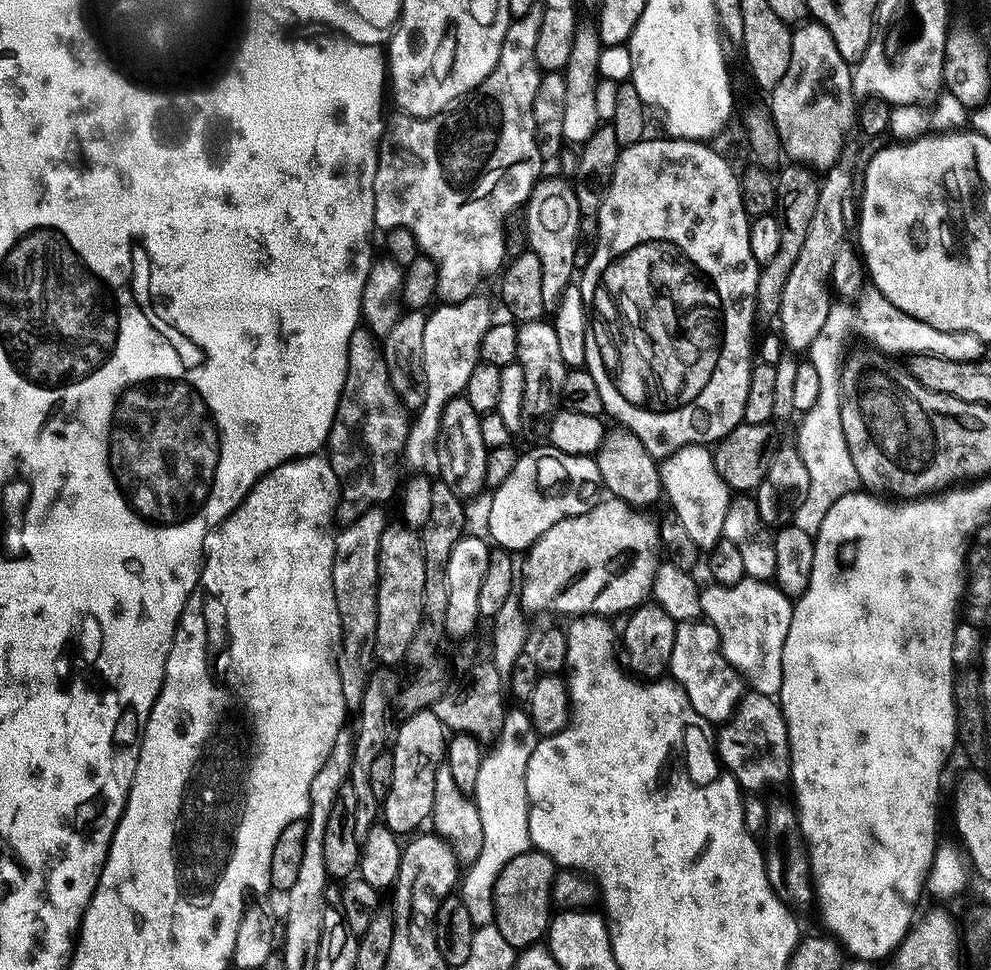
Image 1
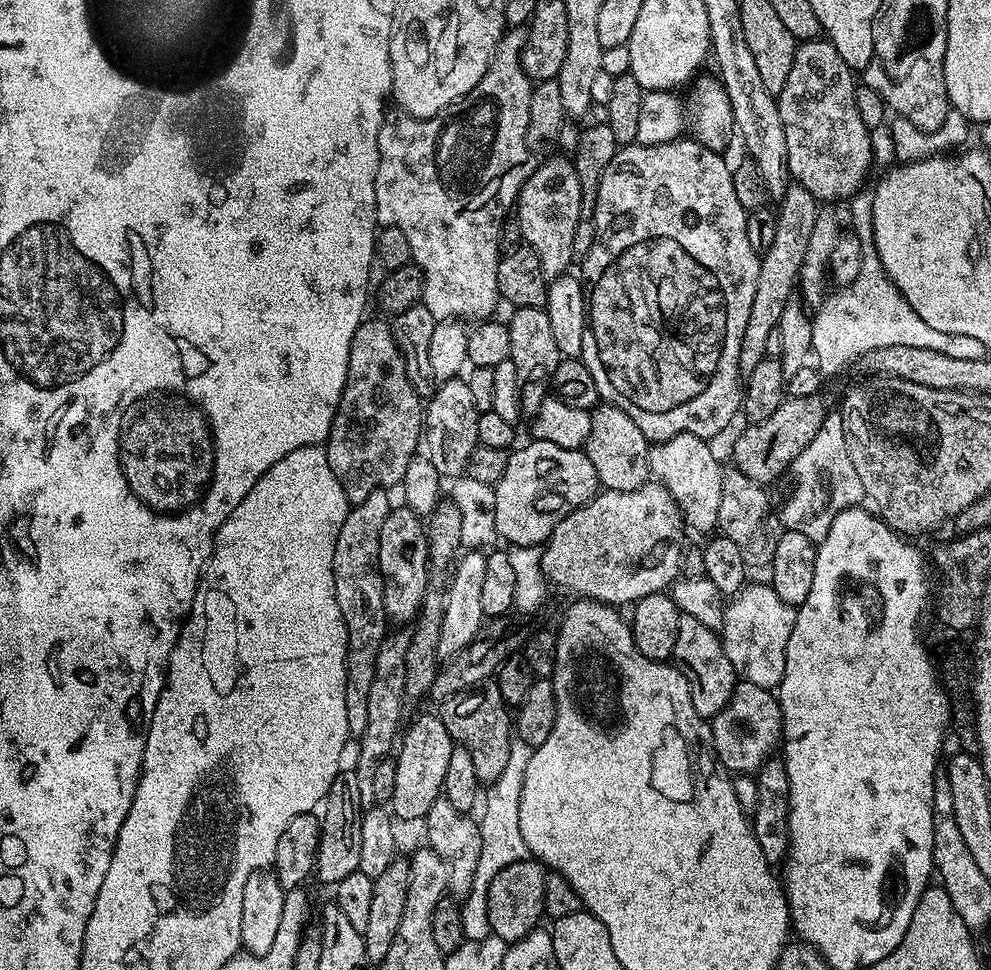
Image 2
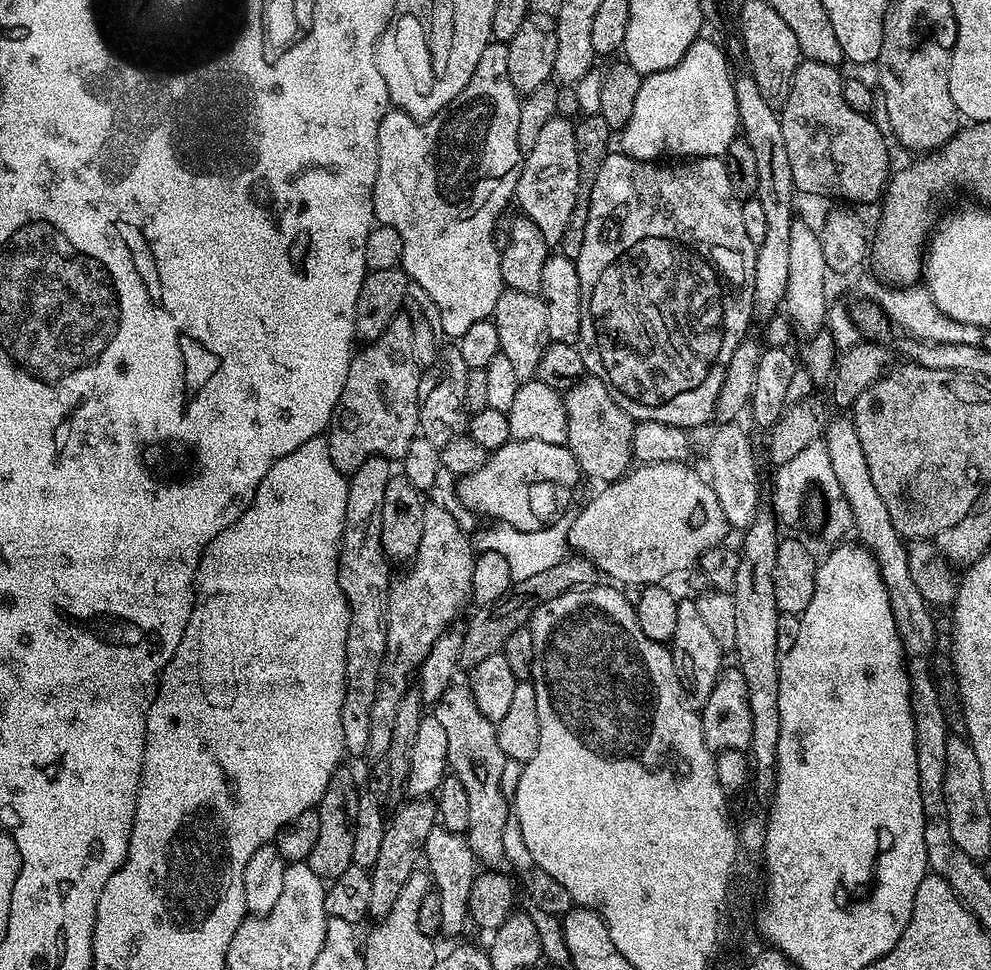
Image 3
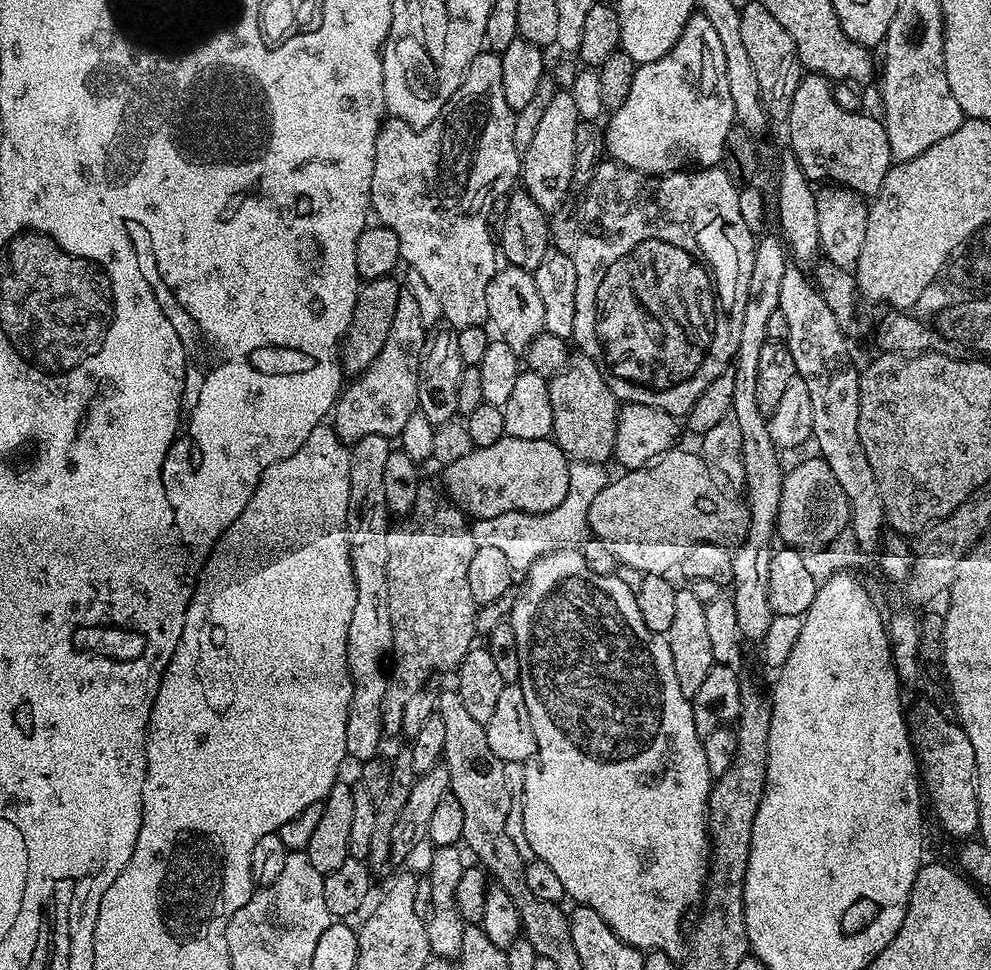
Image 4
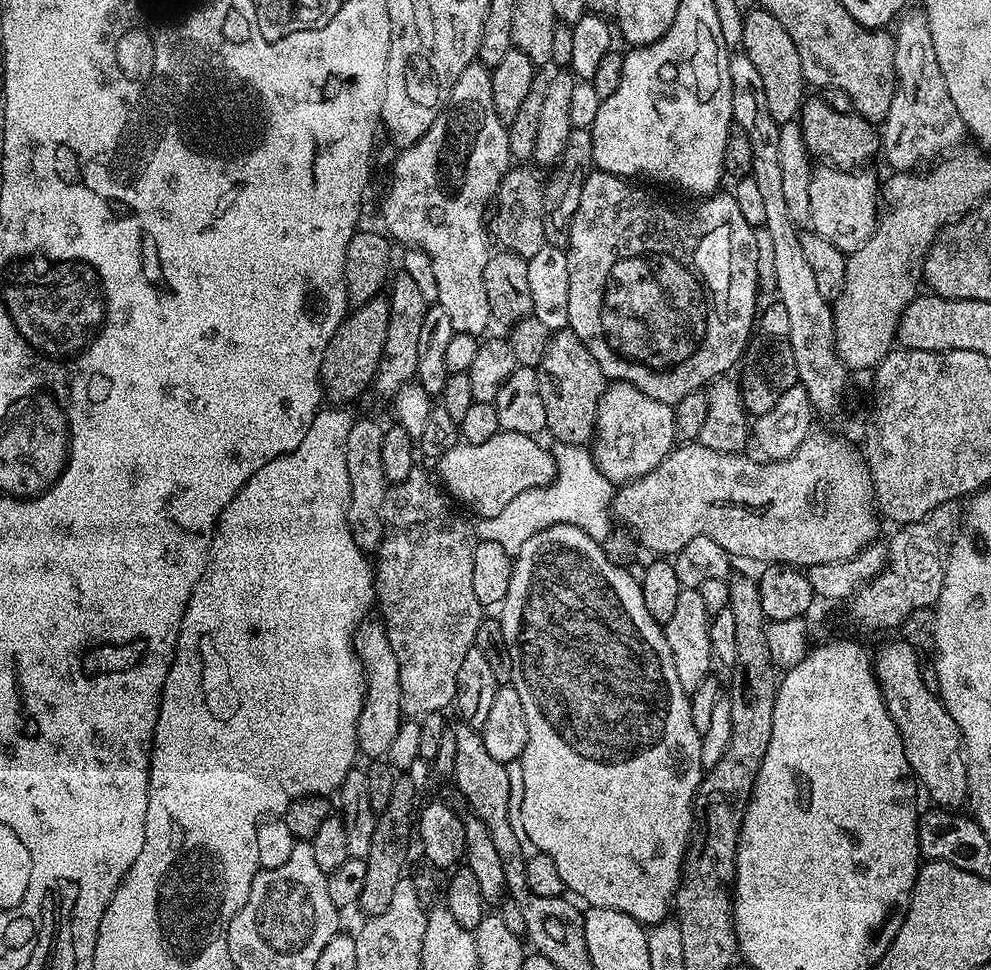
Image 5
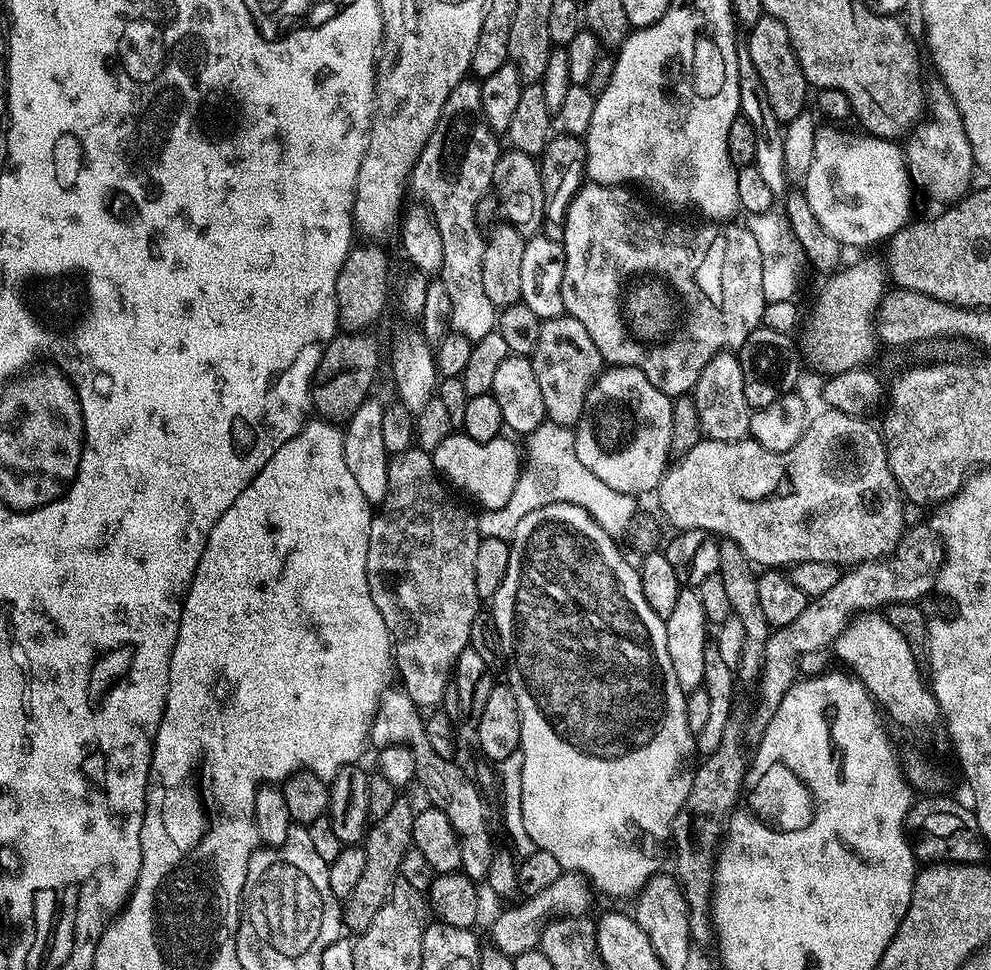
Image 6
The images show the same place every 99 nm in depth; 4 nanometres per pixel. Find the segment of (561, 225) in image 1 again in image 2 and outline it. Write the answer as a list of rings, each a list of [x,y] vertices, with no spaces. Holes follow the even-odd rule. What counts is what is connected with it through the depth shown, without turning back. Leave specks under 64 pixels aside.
[[[549,155],[535,165],[530,178],[520,188],[514,205],[514,216],[520,219],[523,243],[538,254],[545,277],[563,276],[573,267],[572,247],[574,246],[574,226],[578,226],[582,190],[578,186],[575,163],[567,155]]]

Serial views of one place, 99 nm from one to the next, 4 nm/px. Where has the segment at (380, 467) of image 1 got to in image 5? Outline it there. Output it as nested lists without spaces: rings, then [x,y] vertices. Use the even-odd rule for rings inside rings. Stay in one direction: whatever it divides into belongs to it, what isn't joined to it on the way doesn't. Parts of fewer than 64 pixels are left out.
[[[403,270],[397,271],[390,280],[387,289],[388,325],[386,326],[386,346],[380,359],[380,369],[376,372],[374,388],[388,398],[396,393],[416,376],[418,366],[418,338],[421,337],[422,322],[425,321],[429,308],[426,298],[422,298],[422,290],[418,290],[414,278]]]

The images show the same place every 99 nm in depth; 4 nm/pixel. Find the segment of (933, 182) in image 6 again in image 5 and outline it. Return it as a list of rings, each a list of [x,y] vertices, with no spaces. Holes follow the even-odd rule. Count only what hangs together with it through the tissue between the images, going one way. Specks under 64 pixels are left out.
[[[905,11],[895,25],[896,93],[888,116],[882,121],[882,156],[896,172],[915,169],[916,156],[939,157],[959,149],[966,140],[962,114],[958,114],[958,106],[954,106],[954,98],[950,98],[950,90],[946,90],[942,66],[938,66],[938,54],[934,54],[928,17],[923,11],[912,11]]]

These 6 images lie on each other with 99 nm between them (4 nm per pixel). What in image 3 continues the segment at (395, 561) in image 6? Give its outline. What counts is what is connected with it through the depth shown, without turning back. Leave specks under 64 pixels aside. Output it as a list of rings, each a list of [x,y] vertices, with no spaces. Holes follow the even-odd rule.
[[[432,502],[427,505],[422,514],[422,542],[418,542],[418,550],[416,555],[412,557],[410,563],[407,565],[408,573],[405,574],[401,580],[393,579],[388,590],[388,633],[386,634],[386,642],[388,647],[384,654],[384,662],[380,670],[380,687],[376,690],[376,705],[372,707],[372,717],[370,718],[370,738],[368,739],[367,755],[372,758],[384,758],[388,755],[388,747],[390,746],[390,734],[392,733],[392,723],[396,717],[396,707],[399,706],[400,699],[403,698],[404,693],[410,687],[408,679],[417,675],[418,669],[428,656],[428,651],[438,642],[438,638],[443,632],[449,631],[453,627],[452,624],[456,620],[456,615],[463,610],[464,607],[469,607],[470,597],[472,595],[472,571],[474,570],[474,562],[476,556],[474,555],[474,544],[466,533],[459,528],[458,522],[455,520],[453,513],[449,511],[443,503]]]

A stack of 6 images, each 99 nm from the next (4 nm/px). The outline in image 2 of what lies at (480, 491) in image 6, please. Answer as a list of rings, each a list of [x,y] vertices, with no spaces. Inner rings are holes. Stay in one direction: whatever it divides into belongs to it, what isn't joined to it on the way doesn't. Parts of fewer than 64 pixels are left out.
[[[538,439],[531,443],[525,448],[517,447],[509,455],[506,470],[494,486],[499,539],[509,540],[507,543],[512,546],[543,545],[558,522],[575,508],[583,508],[601,487],[598,474],[583,450],[554,446],[554,442]]]

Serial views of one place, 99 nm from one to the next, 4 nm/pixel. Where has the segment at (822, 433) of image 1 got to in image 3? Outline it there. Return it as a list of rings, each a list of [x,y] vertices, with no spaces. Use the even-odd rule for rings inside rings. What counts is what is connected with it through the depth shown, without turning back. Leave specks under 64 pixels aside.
[[[823,439],[816,440],[810,446],[806,446],[806,450],[802,450],[802,454],[798,454],[798,458],[779,465],[775,471],[776,489],[772,492],[770,508],[781,525],[792,524],[799,518],[800,507],[804,504],[804,495],[812,487],[816,487],[820,488],[821,494],[828,499],[828,513],[824,516],[824,529],[820,532],[821,538],[828,543],[828,546],[832,546],[843,541],[847,537],[844,536],[847,532],[853,531],[850,506],[846,502],[842,486],[838,484],[838,478],[834,476],[834,466],[830,466],[830,454],[826,450]]]

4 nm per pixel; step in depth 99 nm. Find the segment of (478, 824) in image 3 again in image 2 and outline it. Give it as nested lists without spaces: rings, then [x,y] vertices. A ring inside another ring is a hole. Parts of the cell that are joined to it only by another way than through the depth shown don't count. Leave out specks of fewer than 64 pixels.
[[[488,682],[475,690],[461,692],[451,700],[444,701],[440,709],[440,720],[452,735],[453,741],[467,750],[476,779],[481,782],[493,782],[504,775],[514,743],[513,737],[511,738],[514,736],[514,720],[510,715],[509,705],[505,704],[496,683]]]

